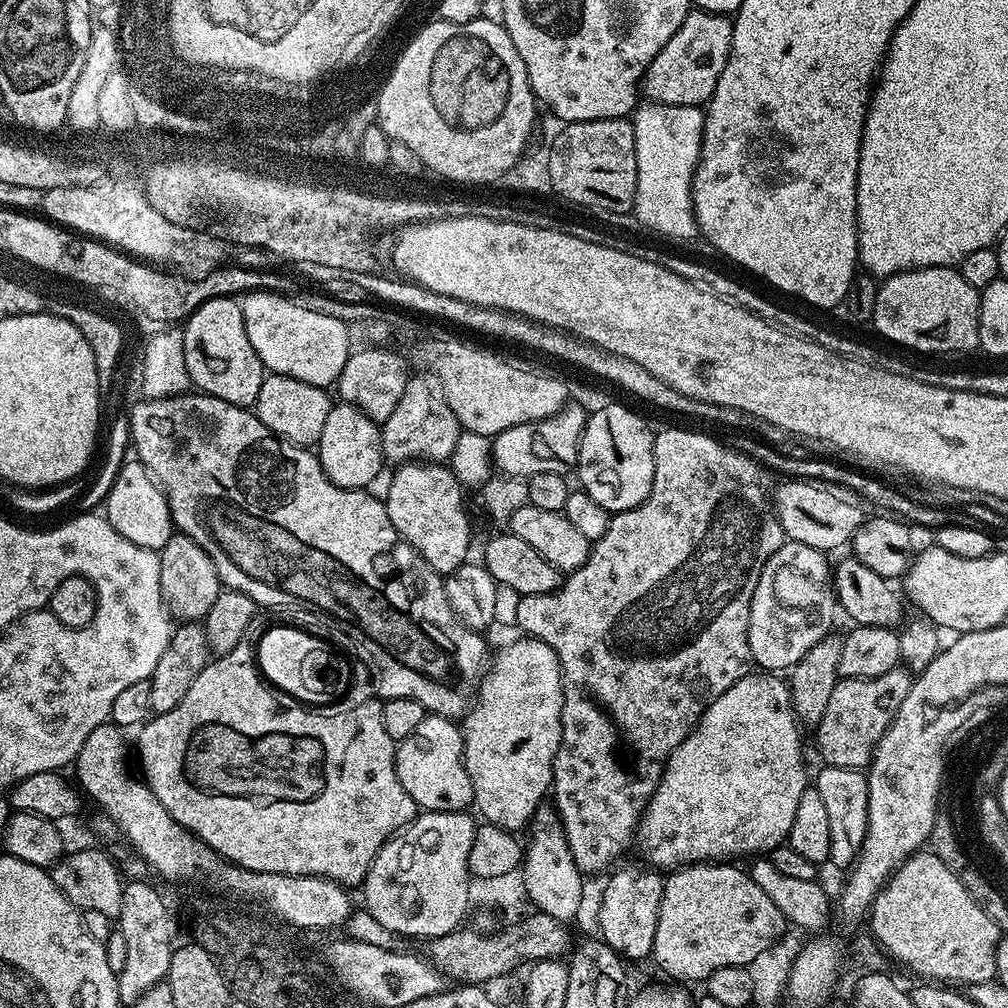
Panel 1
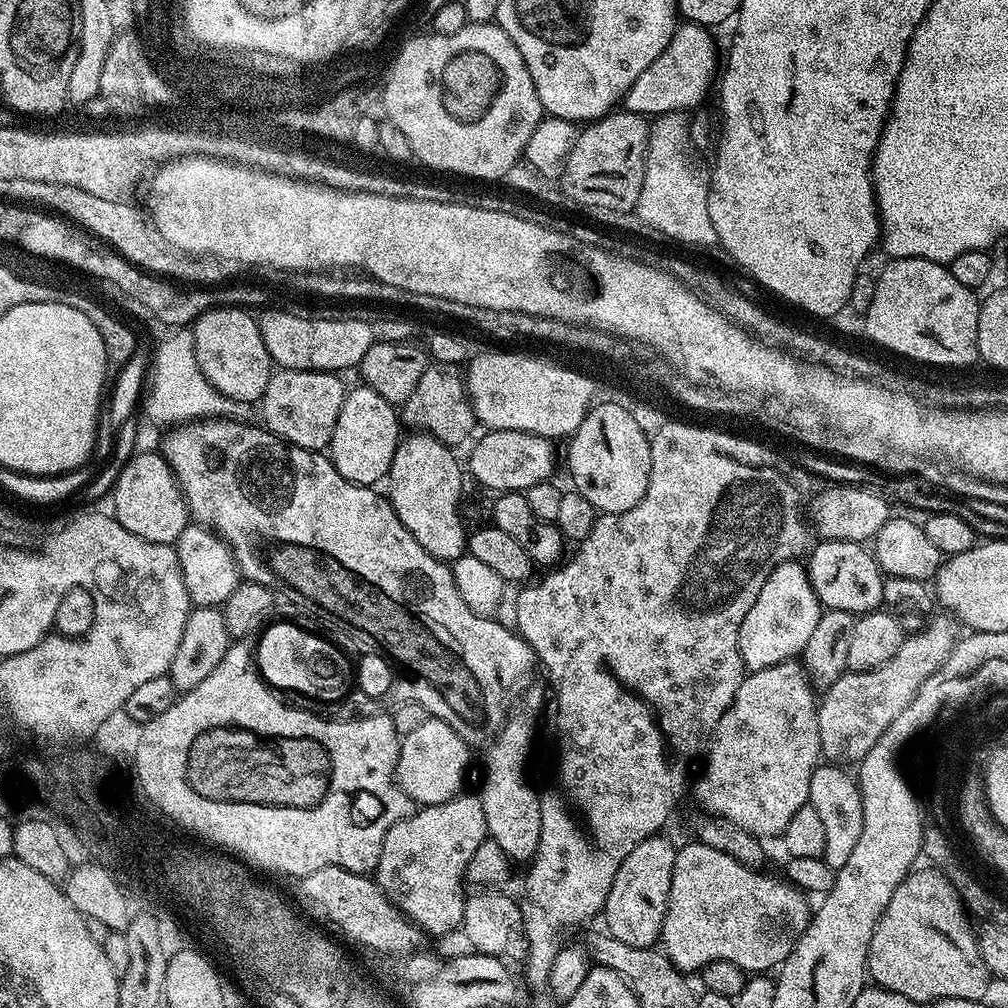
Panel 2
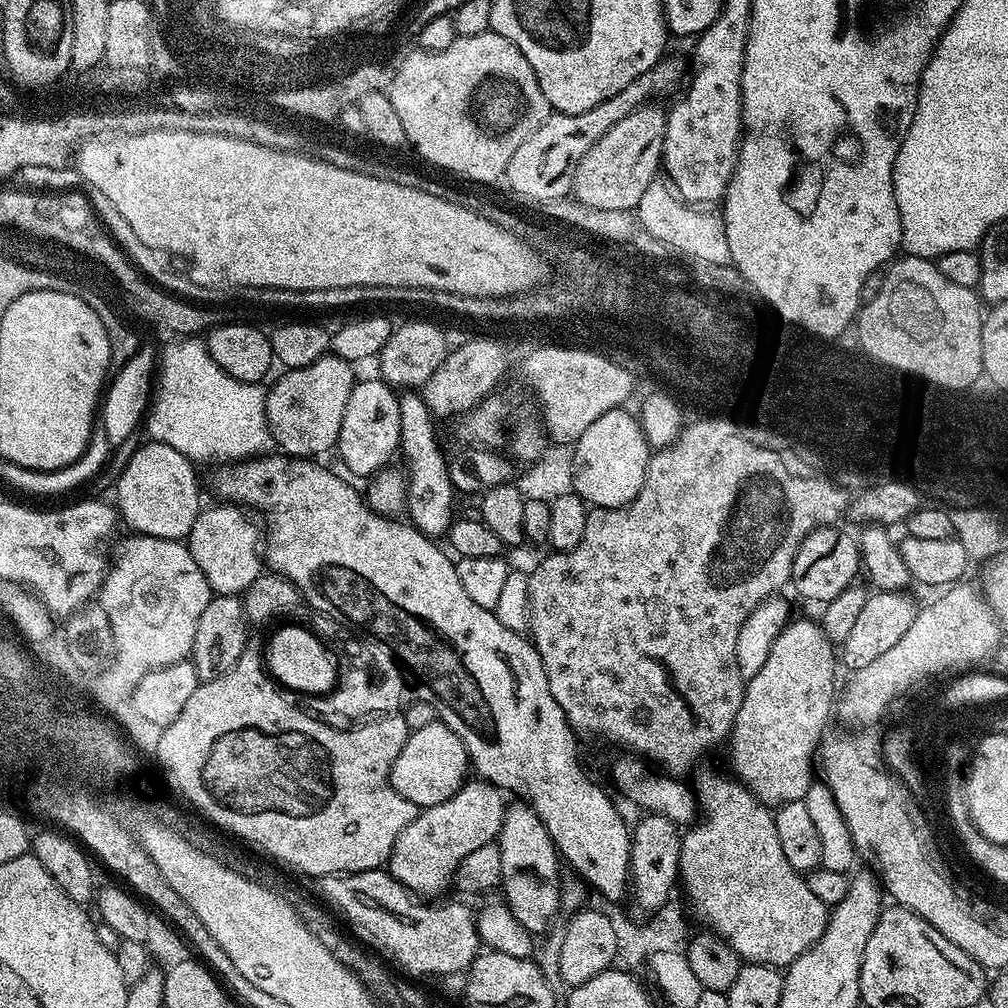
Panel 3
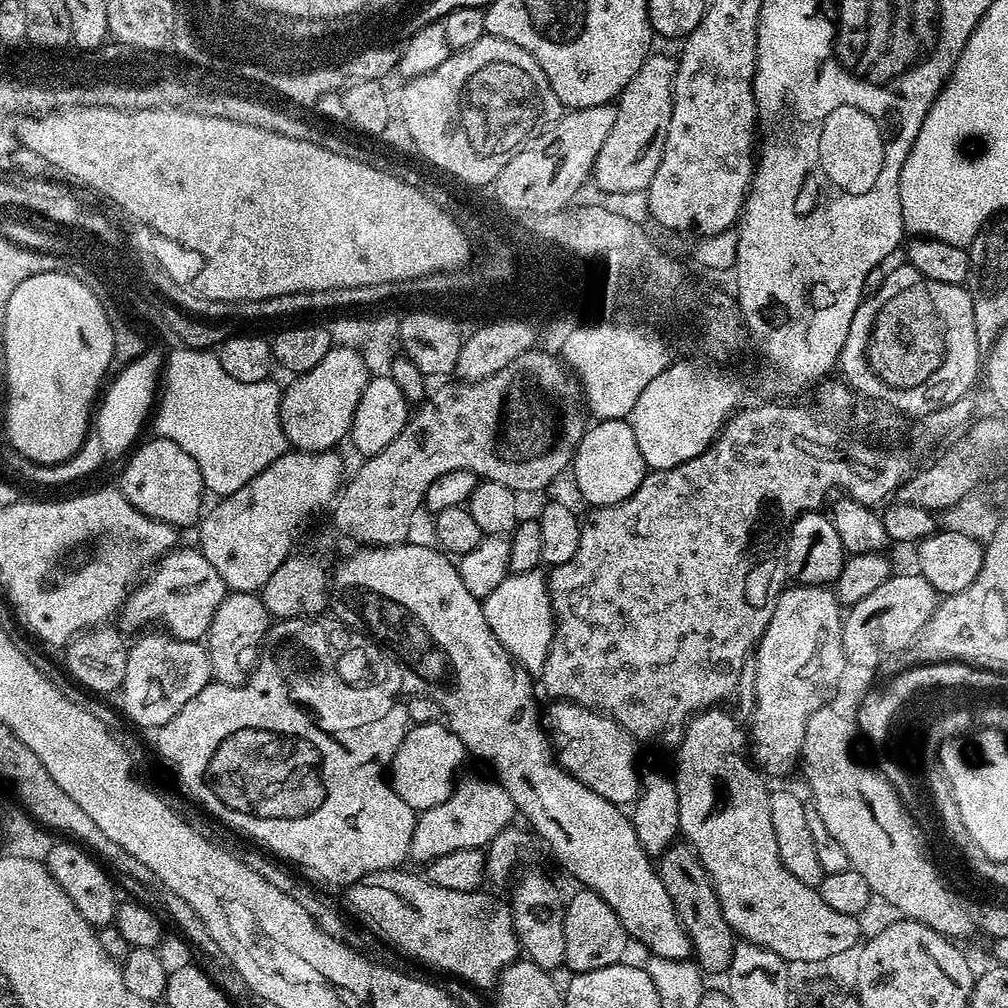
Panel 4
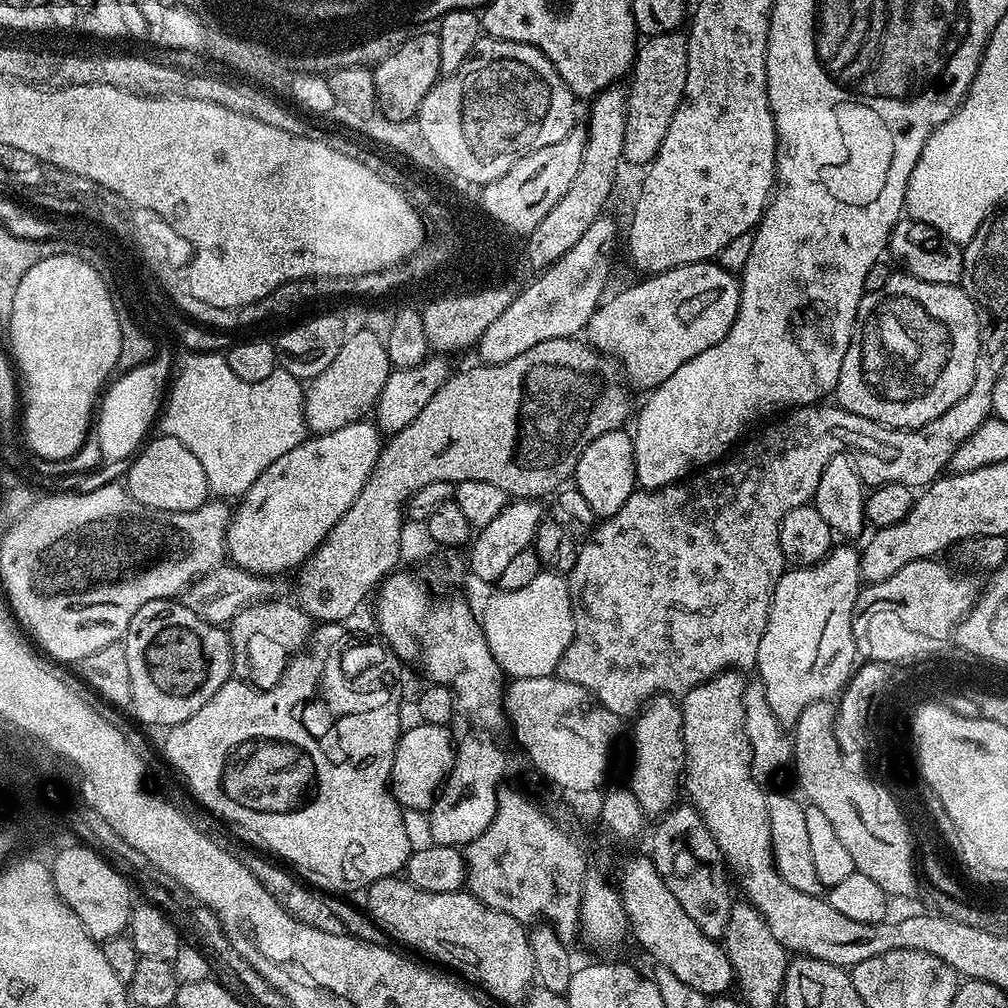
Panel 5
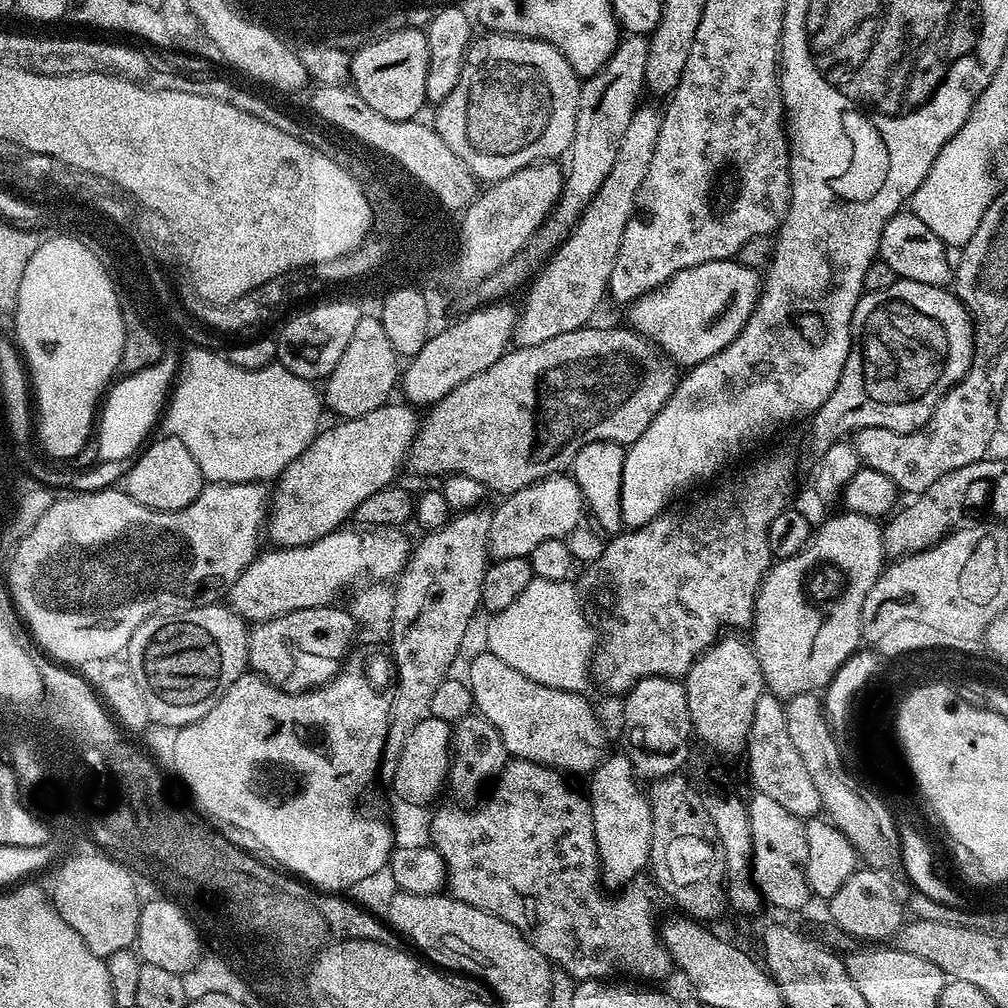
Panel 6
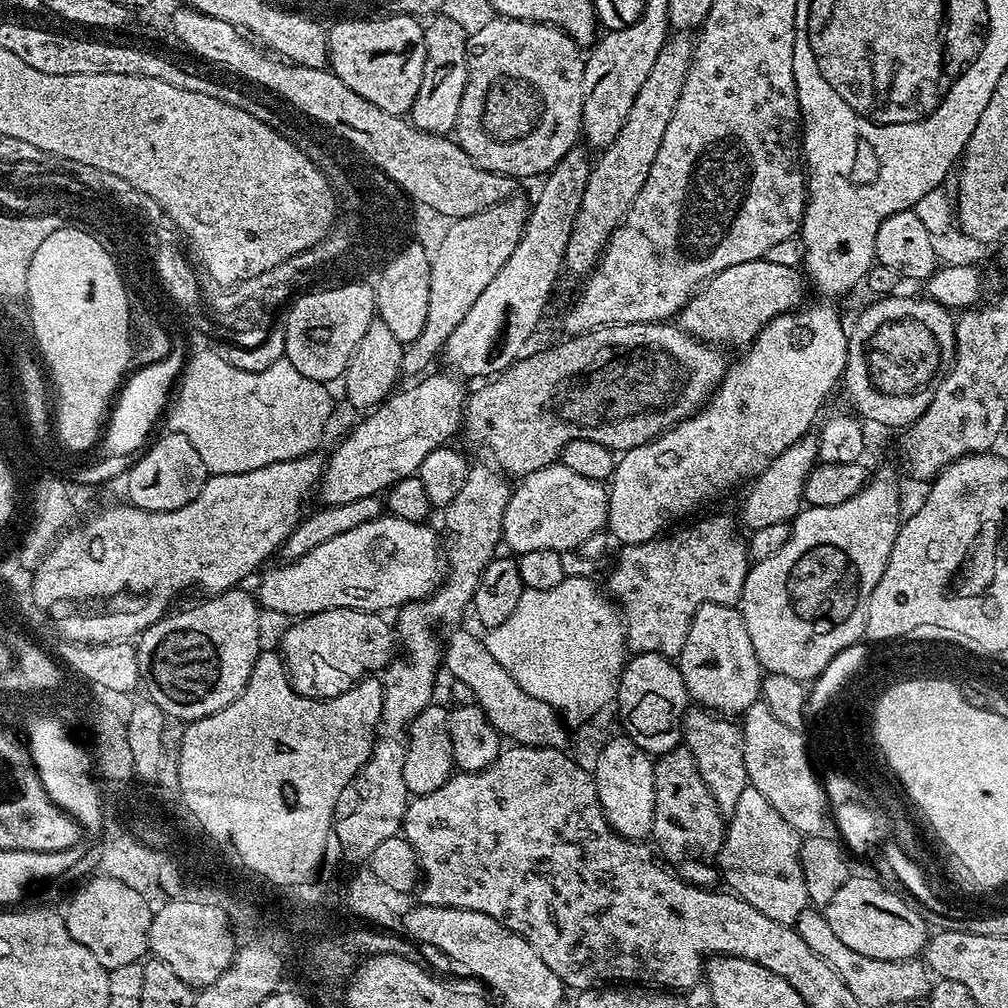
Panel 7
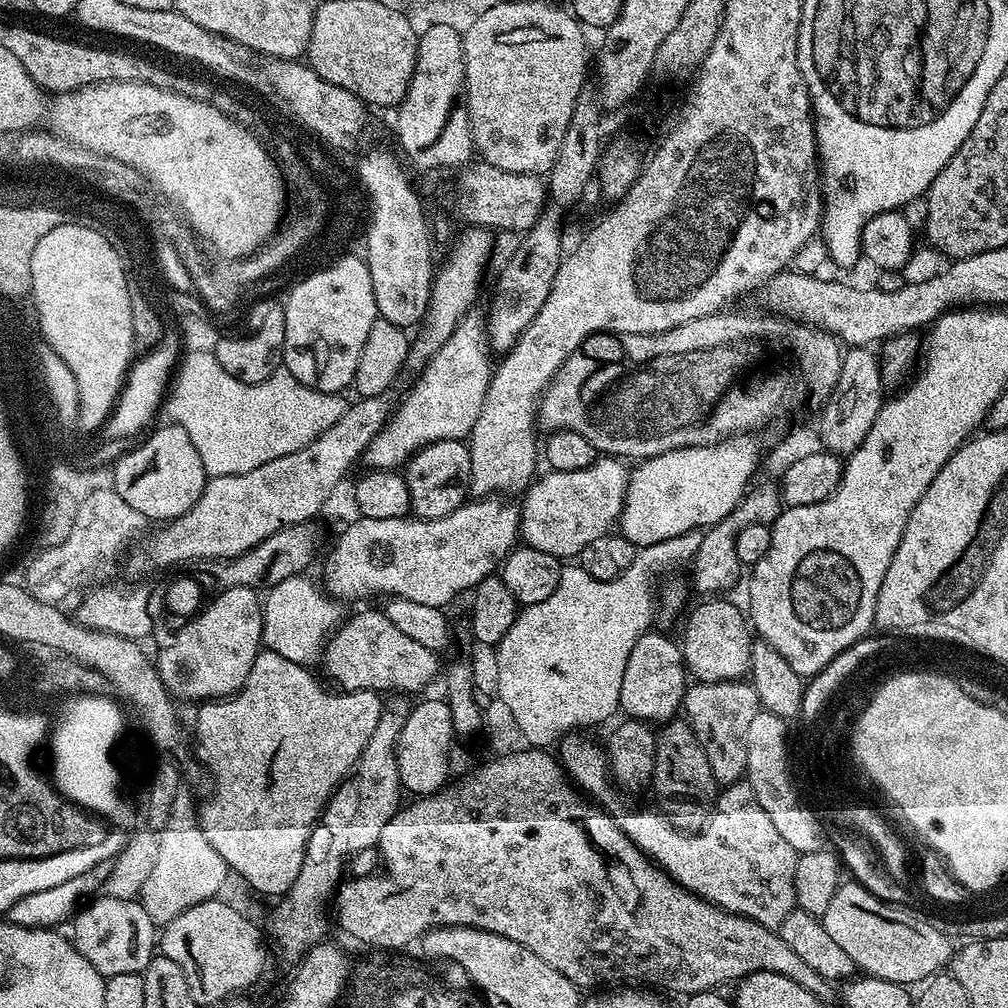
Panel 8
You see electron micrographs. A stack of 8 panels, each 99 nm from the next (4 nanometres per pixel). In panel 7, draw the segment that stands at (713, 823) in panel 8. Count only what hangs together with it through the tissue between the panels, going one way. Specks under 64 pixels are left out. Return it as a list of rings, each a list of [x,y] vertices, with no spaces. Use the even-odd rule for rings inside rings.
[[[750,786],[746,790],[742,790],[742,798],[738,798],[738,806],[732,811],[732,815],[727,821],[724,844],[720,848],[718,857],[719,875],[729,884],[725,885],[735,895],[750,902],[750,906],[754,906],[754,910],[762,910],[762,914],[766,914],[766,918],[774,918],[774,922],[795,925],[798,914],[802,914],[802,910],[806,910],[810,906],[806,894],[806,878],[802,878],[801,843],[800,833],[792,829],[790,822],[786,822],[786,818],[782,818],[782,814],[778,814],[778,810],[774,810],[774,806],[770,806],[770,802],[766,802],[766,797],[757,788]]]

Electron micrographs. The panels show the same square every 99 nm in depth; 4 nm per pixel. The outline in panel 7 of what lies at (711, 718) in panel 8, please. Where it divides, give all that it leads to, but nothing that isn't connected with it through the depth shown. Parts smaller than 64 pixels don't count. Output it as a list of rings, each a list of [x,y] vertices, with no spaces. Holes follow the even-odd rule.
[[[692,706],[685,712],[682,721],[682,744],[694,758],[698,774],[702,776],[706,790],[710,790],[720,815],[731,817],[738,806],[738,798],[742,798],[742,790],[750,787],[741,725],[735,719],[709,712],[707,708]]]

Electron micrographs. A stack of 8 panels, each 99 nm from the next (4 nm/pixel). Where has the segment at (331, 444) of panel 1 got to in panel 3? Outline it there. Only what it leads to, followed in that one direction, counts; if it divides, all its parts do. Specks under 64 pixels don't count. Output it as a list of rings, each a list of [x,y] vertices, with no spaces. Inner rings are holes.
[[[379,378],[361,379],[351,390],[335,451],[340,452],[341,462],[354,475],[371,478],[393,463],[392,455],[395,457],[398,452],[400,430],[400,399],[392,386]]]

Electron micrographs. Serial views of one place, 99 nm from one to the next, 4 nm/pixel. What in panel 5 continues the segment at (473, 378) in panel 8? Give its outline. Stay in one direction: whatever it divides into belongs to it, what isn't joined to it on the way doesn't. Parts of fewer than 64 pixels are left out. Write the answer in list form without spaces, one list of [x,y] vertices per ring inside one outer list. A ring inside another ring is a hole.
[[[361,422],[342,426],[342,430],[309,435],[290,454],[282,454],[278,462],[270,462],[262,474],[239,497],[240,504],[231,513],[228,533],[224,539],[226,556],[237,568],[245,568],[259,576],[279,577],[279,572],[299,569],[300,565],[315,552],[316,548],[334,530],[338,518],[354,506],[354,498],[362,494],[366,478],[374,470],[380,457],[382,432],[375,423]]]

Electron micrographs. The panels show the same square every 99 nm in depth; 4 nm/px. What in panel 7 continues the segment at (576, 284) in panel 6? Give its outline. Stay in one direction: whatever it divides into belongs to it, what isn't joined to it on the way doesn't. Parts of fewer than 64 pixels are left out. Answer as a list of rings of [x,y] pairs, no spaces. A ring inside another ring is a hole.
[[[684,34],[673,35],[662,50],[658,50],[658,59],[654,61],[646,82],[642,82],[642,90],[638,90],[638,98],[634,98],[634,106],[630,106],[622,130],[618,130],[614,142],[597,155],[600,157],[595,157],[592,173],[586,182],[586,194],[582,194],[578,218],[574,218],[570,242],[566,242],[563,271],[567,275],[569,272],[579,278],[587,277],[600,261],[612,232],[624,221],[634,198],[638,198],[638,190],[642,190],[646,174],[650,174],[650,166],[654,166],[658,146],[662,146],[662,134],[666,134],[666,126],[670,126],[670,118],[674,118],[674,106],[678,106],[678,94],[690,70],[694,44],[688,39]]]

